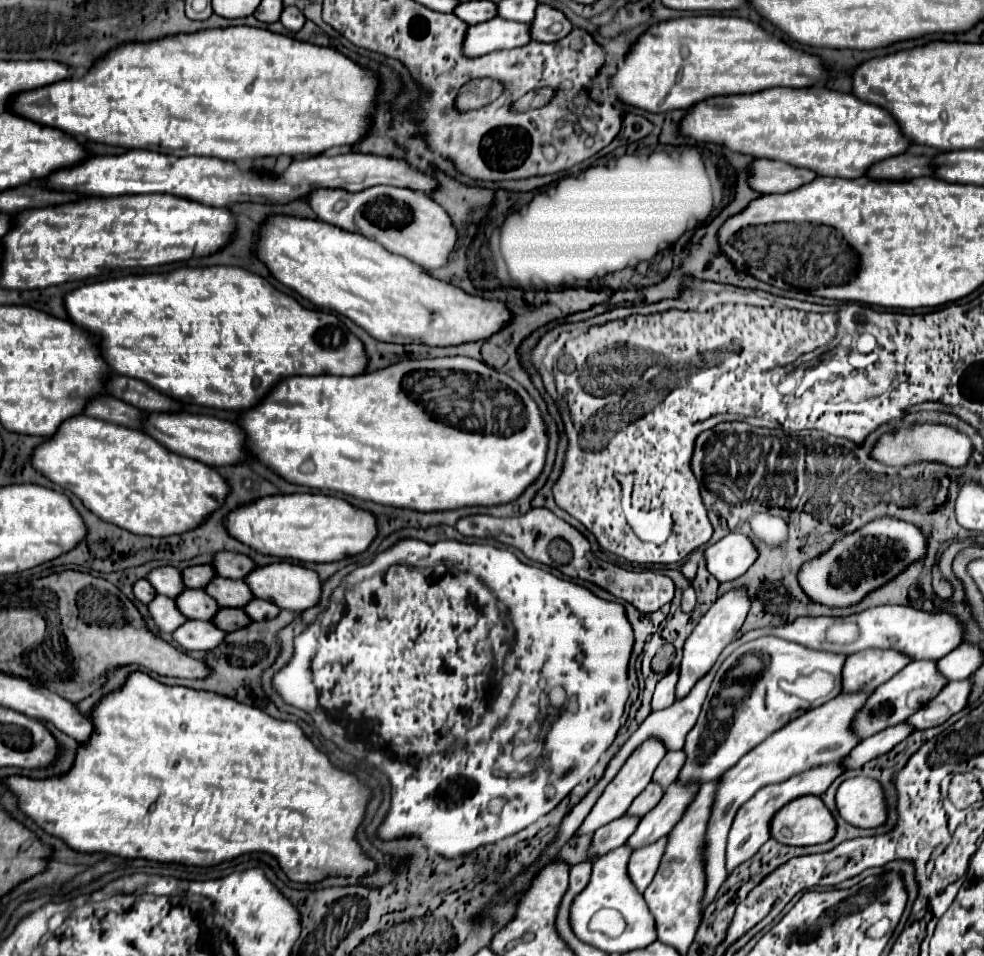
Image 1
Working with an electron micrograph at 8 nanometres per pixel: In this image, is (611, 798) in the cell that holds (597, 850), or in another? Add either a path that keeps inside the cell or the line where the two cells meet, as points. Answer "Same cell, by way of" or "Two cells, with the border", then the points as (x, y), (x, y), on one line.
Two cells, with the border (592, 834), (598, 828), (612, 822), (612, 820), (626, 815)

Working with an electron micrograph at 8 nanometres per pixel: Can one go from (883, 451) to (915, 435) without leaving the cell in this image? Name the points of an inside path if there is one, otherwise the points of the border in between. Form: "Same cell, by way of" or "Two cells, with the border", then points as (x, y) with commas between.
Same cell, by way of (900, 440)

